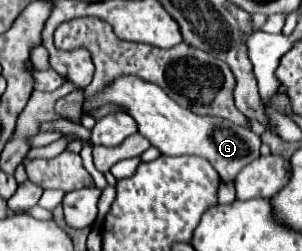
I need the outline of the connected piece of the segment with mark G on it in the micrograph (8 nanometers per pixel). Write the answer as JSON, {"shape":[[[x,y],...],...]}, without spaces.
{"shape":[[[120,77],[120,79],[116,79],[112,87],[108,87],[106,91],[100,91],[96,97],[90,99],[90,103],[86,105],[86,111],[94,109],[94,107],[98,107],[102,103],[122,105],[136,119],[140,135],[144,135],[162,155],[198,155],[198,157],[204,157],[218,171],[218,175],[220,175],[222,181],[232,181],[240,173],[242,167],[246,167],[256,157],[260,157],[260,137],[256,133],[252,133],[250,129],[238,127],[238,125],[234,125],[234,123],[230,123],[228,119],[222,119],[222,117],[194,115],[194,113],[186,111],[184,107],[180,107],[174,99],[170,99],[158,85],[142,81],[138,77]]]}

